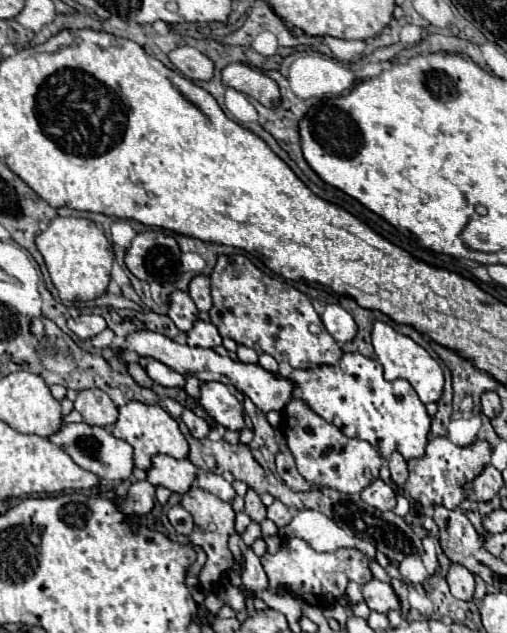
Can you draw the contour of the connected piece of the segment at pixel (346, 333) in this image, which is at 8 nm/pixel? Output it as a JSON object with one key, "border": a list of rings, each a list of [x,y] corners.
{"border":[[[329,304],[325,308],[325,312],[321,314],[321,320],[327,328],[327,332],[339,342],[345,344],[349,340],[353,340],[353,336],[357,334],[357,324],[351,318],[351,314],[347,310],[343,310],[339,304]]]}

